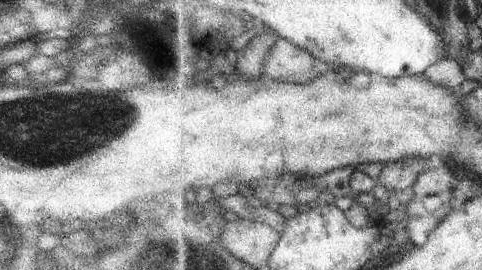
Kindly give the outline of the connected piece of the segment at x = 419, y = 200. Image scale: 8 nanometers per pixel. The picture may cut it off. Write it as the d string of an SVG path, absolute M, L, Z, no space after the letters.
M437 166L437 168L427 168L411 187L411 200L406 208L407 217L435 215L442 221L454 208L451 206L454 196L454 187L451 182L455 180L455 173L449 166Z

